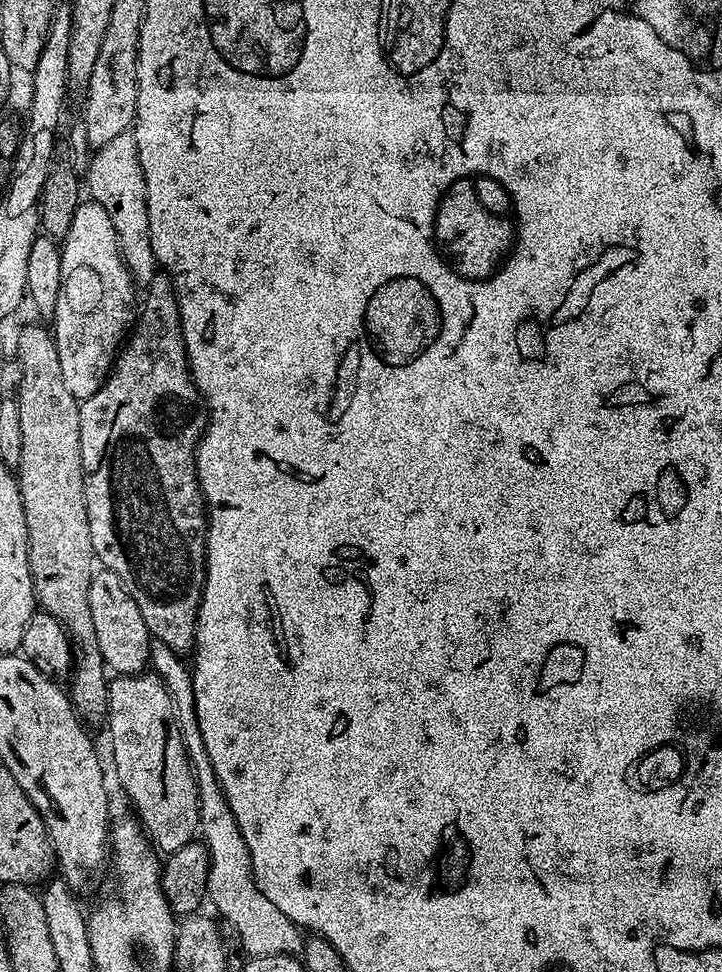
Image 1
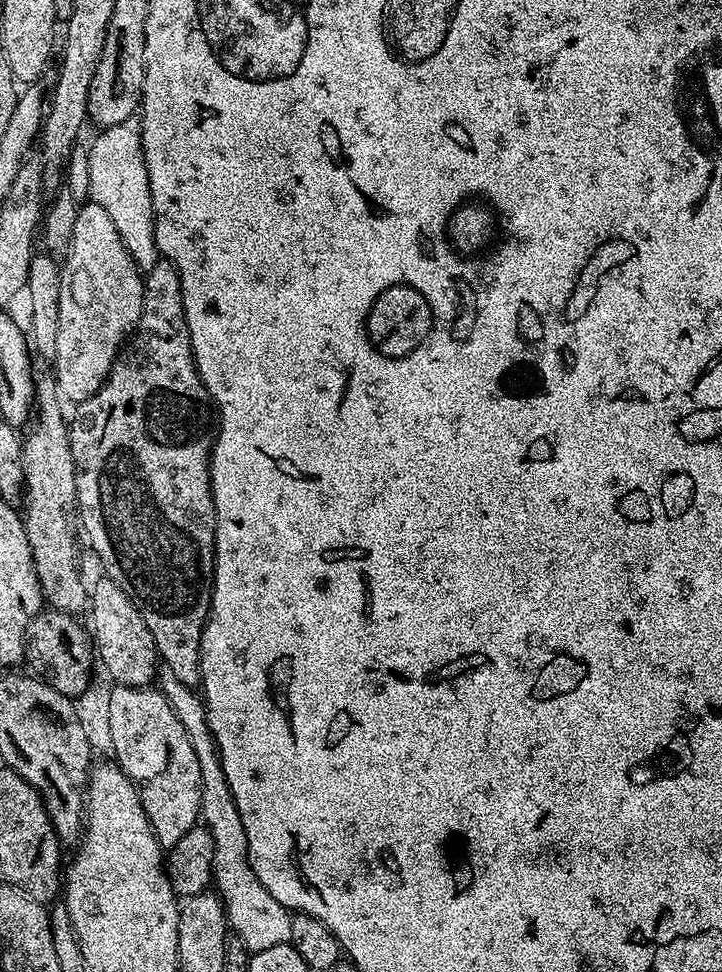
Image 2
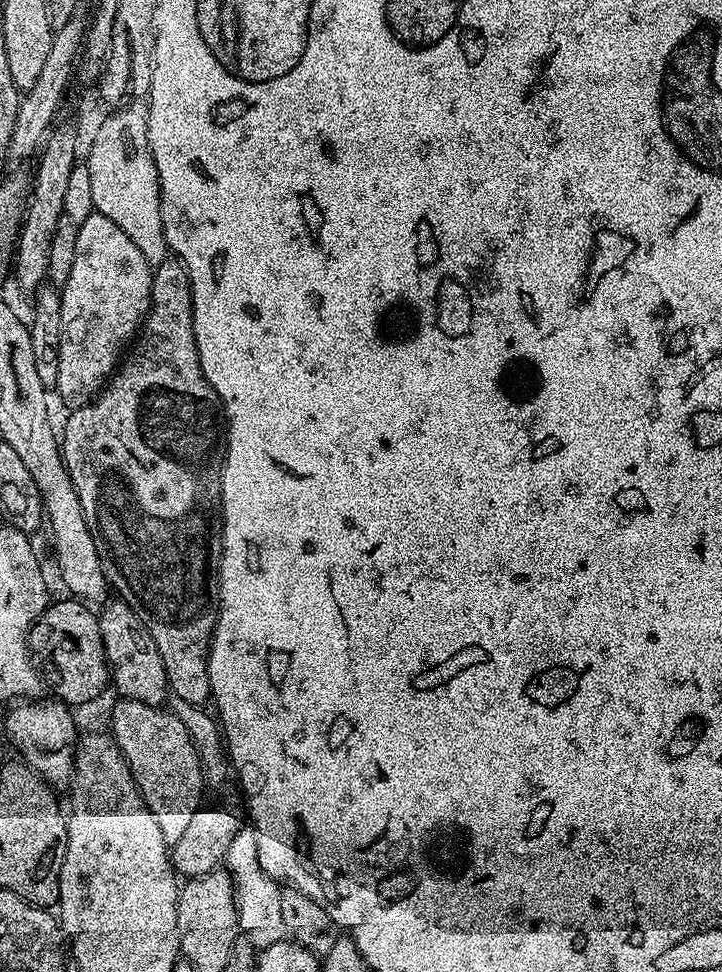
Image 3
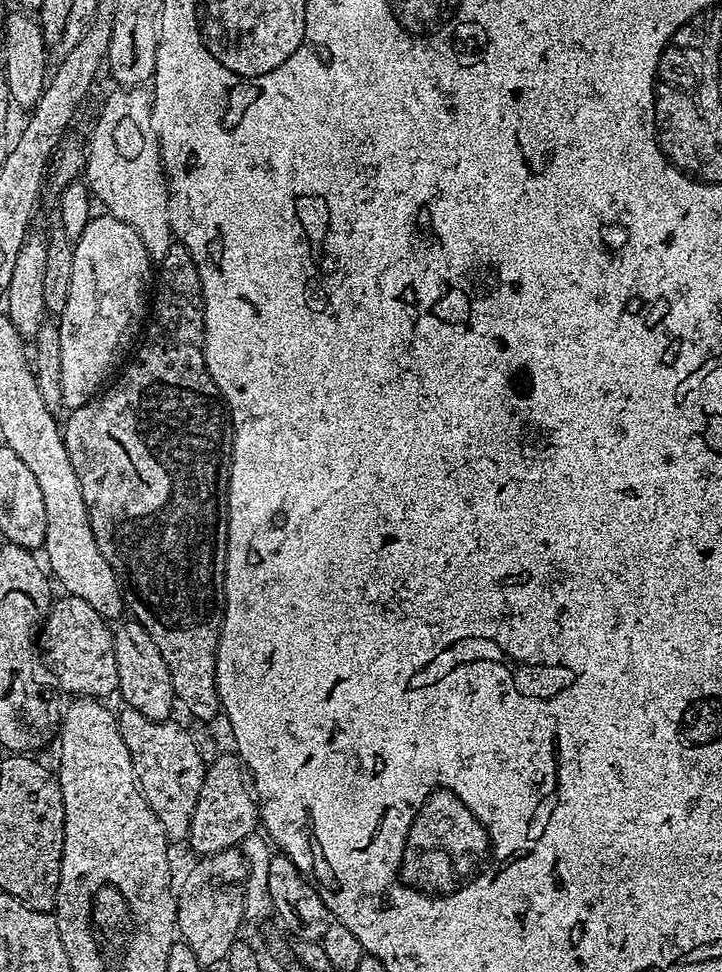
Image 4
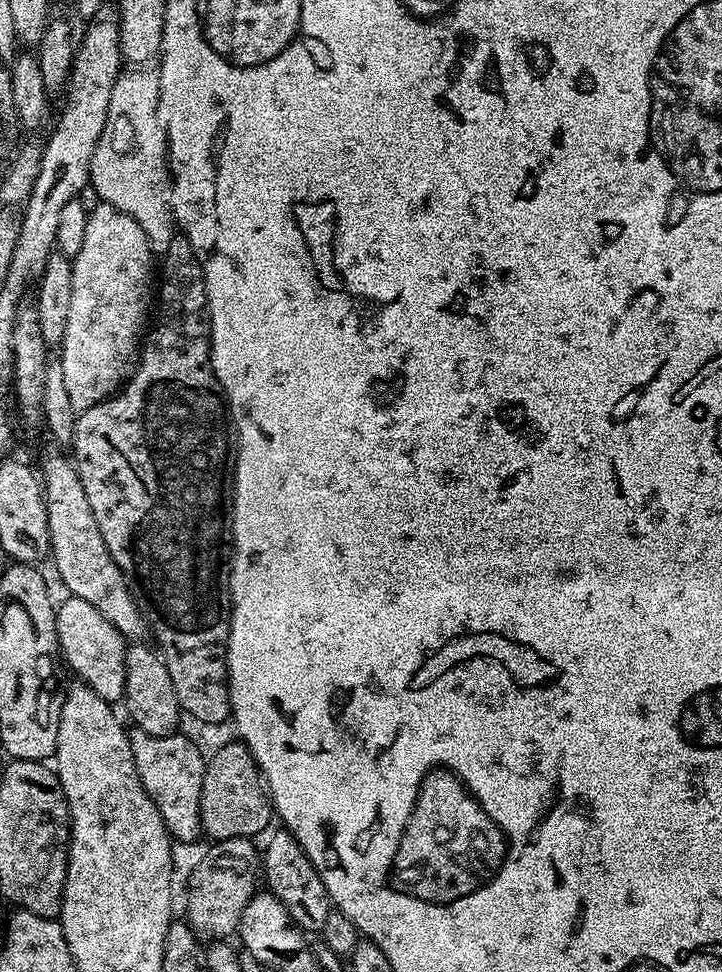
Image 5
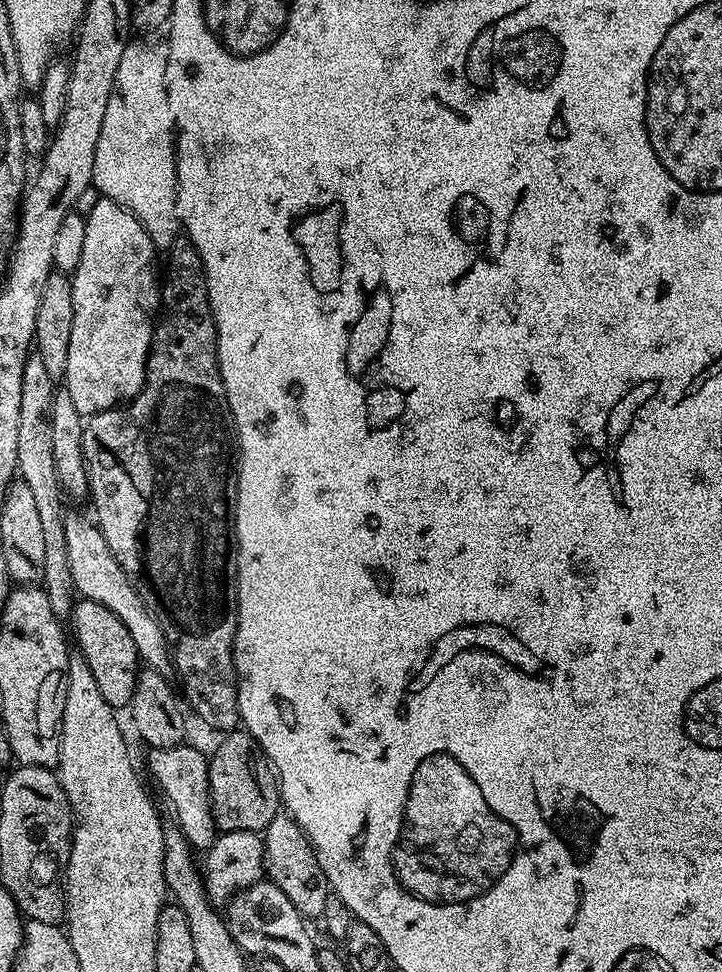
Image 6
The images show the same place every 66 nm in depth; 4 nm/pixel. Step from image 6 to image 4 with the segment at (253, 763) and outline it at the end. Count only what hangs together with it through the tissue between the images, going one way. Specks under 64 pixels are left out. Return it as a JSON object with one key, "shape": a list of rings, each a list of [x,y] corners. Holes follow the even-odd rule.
{"shape":[[[232,754],[217,755],[204,770],[198,806],[194,806],[194,818],[190,818],[187,847],[192,847],[197,857],[234,848],[243,845],[244,841],[257,831],[260,823],[258,800],[246,779],[245,769],[239,759]]]}

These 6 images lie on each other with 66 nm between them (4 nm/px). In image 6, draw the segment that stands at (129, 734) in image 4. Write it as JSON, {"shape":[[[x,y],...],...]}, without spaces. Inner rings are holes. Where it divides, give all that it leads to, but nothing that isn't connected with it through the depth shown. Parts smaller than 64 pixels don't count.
{"shape":[[[185,742],[173,748],[154,748],[147,754],[148,772],[156,779],[158,787],[164,791],[172,812],[176,815],[175,827],[186,838],[193,850],[207,850],[218,835],[218,829],[212,817],[212,799],[208,789],[208,756],[198,749],[191,748]]]}

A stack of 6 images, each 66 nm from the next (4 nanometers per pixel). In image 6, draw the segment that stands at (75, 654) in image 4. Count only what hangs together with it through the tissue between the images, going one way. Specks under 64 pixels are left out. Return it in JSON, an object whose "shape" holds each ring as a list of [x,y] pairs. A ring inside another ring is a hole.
{"shape":[[[83,598],[77,599],[75,601],[74,607],[72,609],[72,614],[70,617],[70,623],[72,623],[72,632],[71,635],[74,637],[76,635],[76,640],[78,643],[78,651],[84,655],[86,658],[86,662],[90,666],[90,671],[94,674],[94,682],[98,682],[98,690],[102,690],[102,698],[106,698],[106,702],[109,706],[114,710],[121,710],[120,708],[127,709],[129,705],[132,703],[132,695],[134,694],[134,686],[136,685],[136,678],[140,675],[142,671],[142,661],[140,655],[138,654],[138,650],[134,646],[134,638],[130,638],[130,630],[126,630],[126,626],[122,626],[122,622],[118,622],[118,614],[114,614],[107,608],[106,606],[102,606],[98,602],[94,602],[93,600],[85,600]]]}

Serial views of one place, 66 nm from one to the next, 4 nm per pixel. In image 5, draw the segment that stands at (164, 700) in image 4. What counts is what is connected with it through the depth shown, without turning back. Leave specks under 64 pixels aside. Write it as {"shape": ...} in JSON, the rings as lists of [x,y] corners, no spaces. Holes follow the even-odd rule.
{"shape":[[[129,643],[126,650],[126,686],[123,707],[128,707],[128,716],[135,727],[147,736],[170,736],[177,731],[182,721],[178,694],[174,694],[174,682],[170,682],[170,670],[166,670],[164,660],[155,647],[147,648],[147,643]]]}

